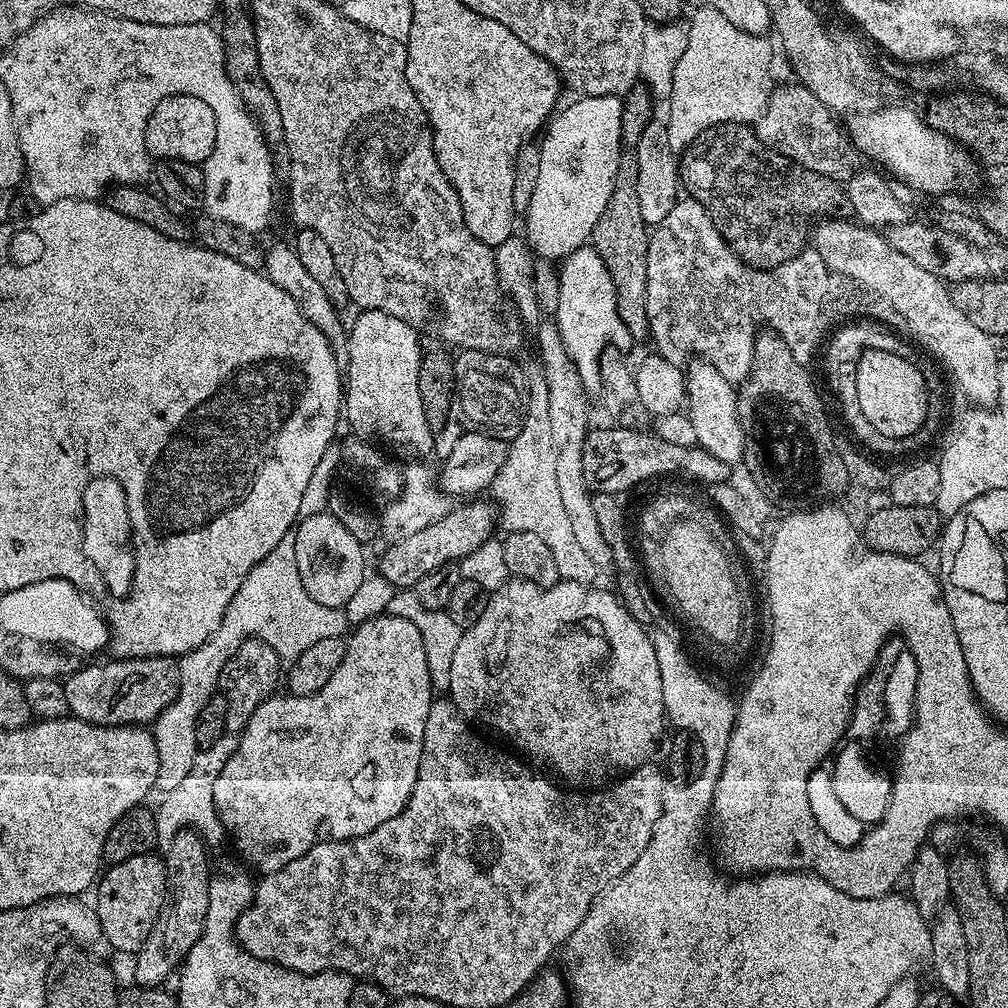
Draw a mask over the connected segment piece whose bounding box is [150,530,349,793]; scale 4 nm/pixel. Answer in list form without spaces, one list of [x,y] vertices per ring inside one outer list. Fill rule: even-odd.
[[[289,530],[282,542],[278,542],[278,546],[274,546],[274,550],[262,558],[262,562],[255,564],[250,574],[242,578],[238,594],[230,598],[230,606],[226,606],[226,614],[222,622],[218,622],[218,630],[214,630],[214,634],[210,634],[202,646],[179,657],[176,700],[170,702],[170,706],[166,706],[166,710],[162,710],[162,714],[150,725],[154,746],[158,750],[156,788],[161,793],[174,790],[174,786],[180,785],[186,778],[190,766],[194,766],[198,751],[194,742],[194,722],[198,722],[202,706],[206,706],[206,702],[217,695],[222,670],[244,640],[255,638],[266,642],[266,646],[270,646],[270,650],[274,650],[281,661],[291,662],[298,658],[298,654],[302,654],[302,650],[314,646],[314,642],[345,635],[349,623],[343,611],[322,606],[314,602],[310,594],[306,594],[306,586],[302,586],[298,562],[294,558],[295,537],[295,531]]]

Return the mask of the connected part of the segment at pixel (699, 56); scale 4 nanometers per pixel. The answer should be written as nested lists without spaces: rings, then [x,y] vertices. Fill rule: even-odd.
[[[696,8],[692,21],[687,21],[689,45],[674,67],[672,94],[666,100],[668,105],[668,137],[673,152],[680,154],[684,149],[697,143],[700,135],[719,124],[751,125],[768,105],[772,96],[772,48],[764,36],[755,36],[746,30],[738,30],[729,22],[726,14],[718,14],[713,8]]]

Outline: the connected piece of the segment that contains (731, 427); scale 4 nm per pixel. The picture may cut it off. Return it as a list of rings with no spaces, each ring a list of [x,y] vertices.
[[[692,363],[686,368],[686,414],[690,422],[694,422],[696,444],[714,454],[714,458],[722,458],[722,462],[739,465],[744,458],[744,432],[736,405],[737,389],[726,378],[722,378],[713,364]]]

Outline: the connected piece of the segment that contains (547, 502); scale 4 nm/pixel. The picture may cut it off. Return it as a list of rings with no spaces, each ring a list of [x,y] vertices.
[[[541,369],[527,373],[528,394],[526,414],[522,428],[514,439],[509,441],[506,462],[497,476],[497,485],[504,490],[512,490],[512,496],[506,508],[506,518],[511,531],[527,530],[542,539],[554,554],[561,579],[591,585],[599,568],[590,560],[586,550],[582,550],[578,538],[571,527],[570,518],[562,508],[559,494],[557,469],[557,451],[551,429],[550,392]]]

